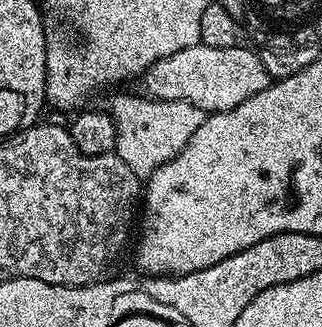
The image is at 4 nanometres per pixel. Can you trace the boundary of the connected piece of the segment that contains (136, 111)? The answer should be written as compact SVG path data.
M123 93L120 97L115 97L109 106L109 112L117 127L117 141L115 143L114 154L120 157L141 179L151 176L154 169L160 169L166 161L171 161L193 139L193 131L201 127L204 119L202 109L193 107L184 101L153 101L146 96L130 97L129 94Z

